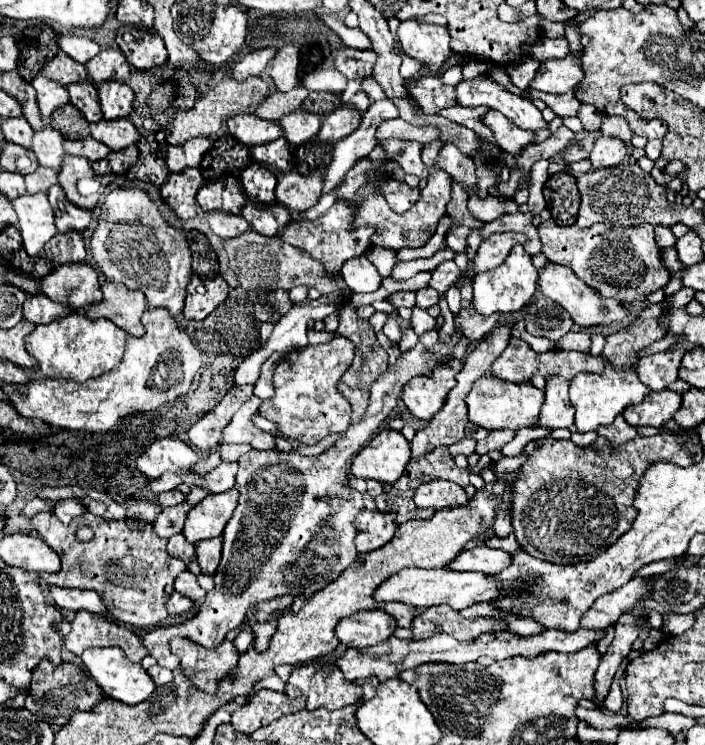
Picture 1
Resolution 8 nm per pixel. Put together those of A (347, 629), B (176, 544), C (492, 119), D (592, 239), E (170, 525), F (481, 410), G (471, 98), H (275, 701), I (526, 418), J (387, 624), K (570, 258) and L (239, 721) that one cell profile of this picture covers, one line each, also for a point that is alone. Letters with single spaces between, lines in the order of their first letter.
A J
B
C
D K
E
F I
G
H L

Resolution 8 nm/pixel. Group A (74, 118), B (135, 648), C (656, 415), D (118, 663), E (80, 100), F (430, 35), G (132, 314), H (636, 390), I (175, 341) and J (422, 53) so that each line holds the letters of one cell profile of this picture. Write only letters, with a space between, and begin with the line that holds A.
A
B
C
D
E
F J
G
H
I

